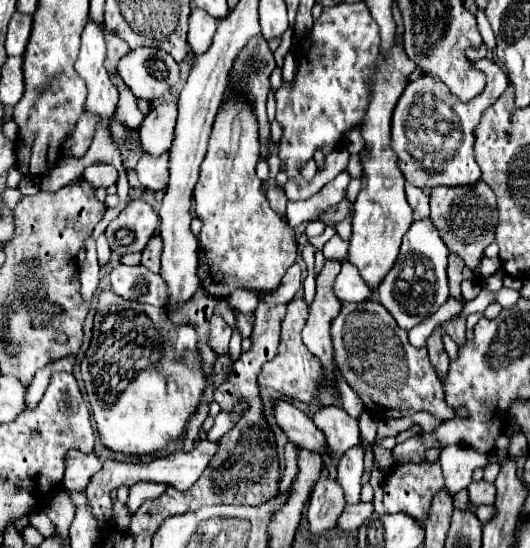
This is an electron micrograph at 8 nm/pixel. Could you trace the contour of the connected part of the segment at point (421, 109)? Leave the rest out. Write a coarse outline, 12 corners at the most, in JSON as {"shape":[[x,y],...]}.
{"shape":[[495,61],[463,103],[419,75],[395,107],[391,147],[419,189],[475,185],[473,129],[509,81]]}

